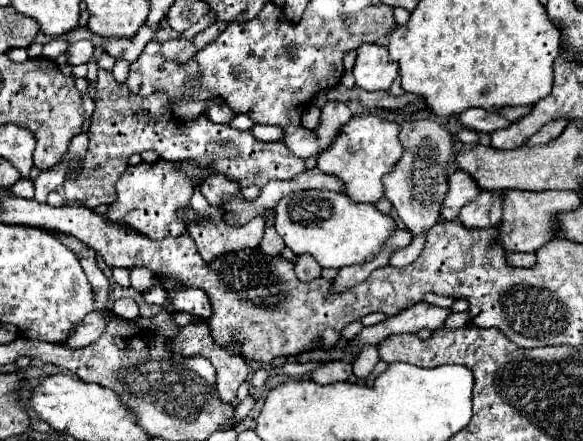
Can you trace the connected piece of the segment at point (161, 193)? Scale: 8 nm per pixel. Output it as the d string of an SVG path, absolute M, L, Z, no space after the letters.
M164 160L158 162L140 162L136 166L128 166L126 172L116 182L118 200L110 206L110 212L106 214L108 220L124 222L132 230L146 234L148 238L168 238L168 236L180 236L186 234L186 222L180 220L180 210L190 204L190 198L194 194L194 188L204 182L208 174L214 174L216 168L212 164L200 166L194 160Z

